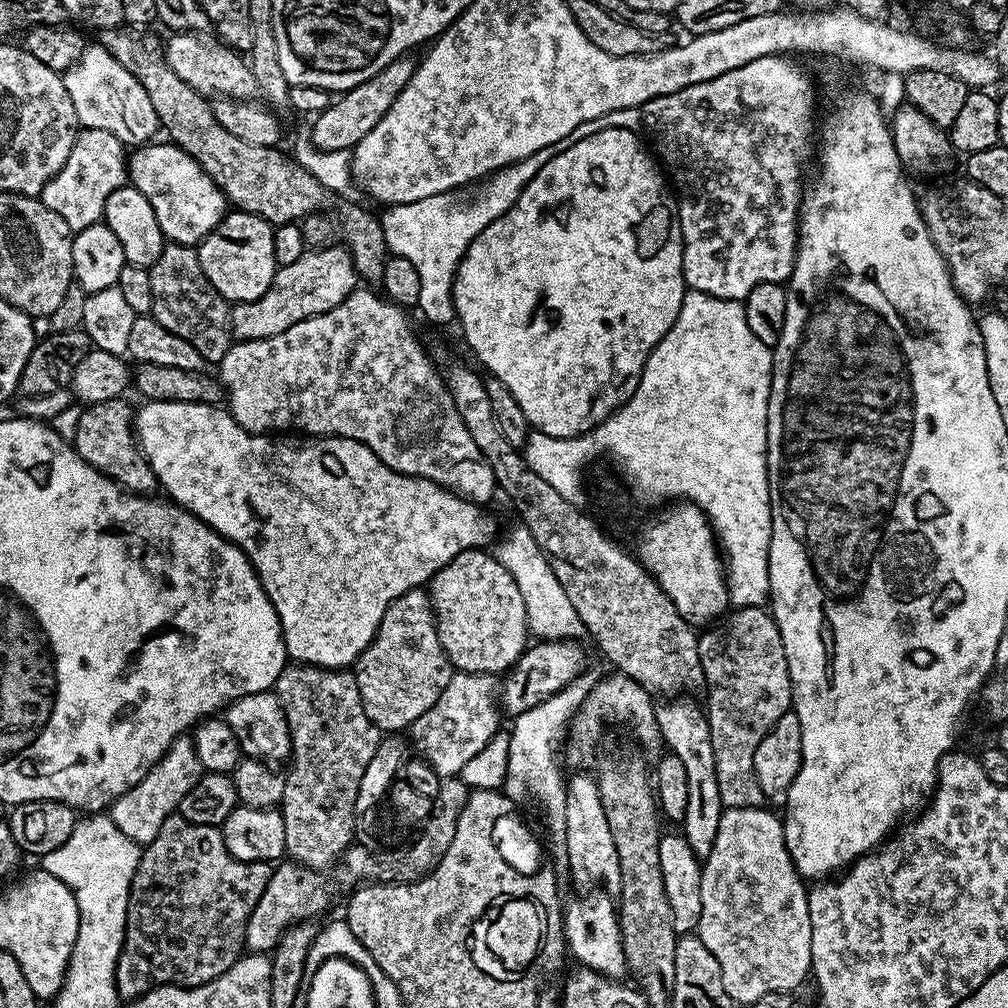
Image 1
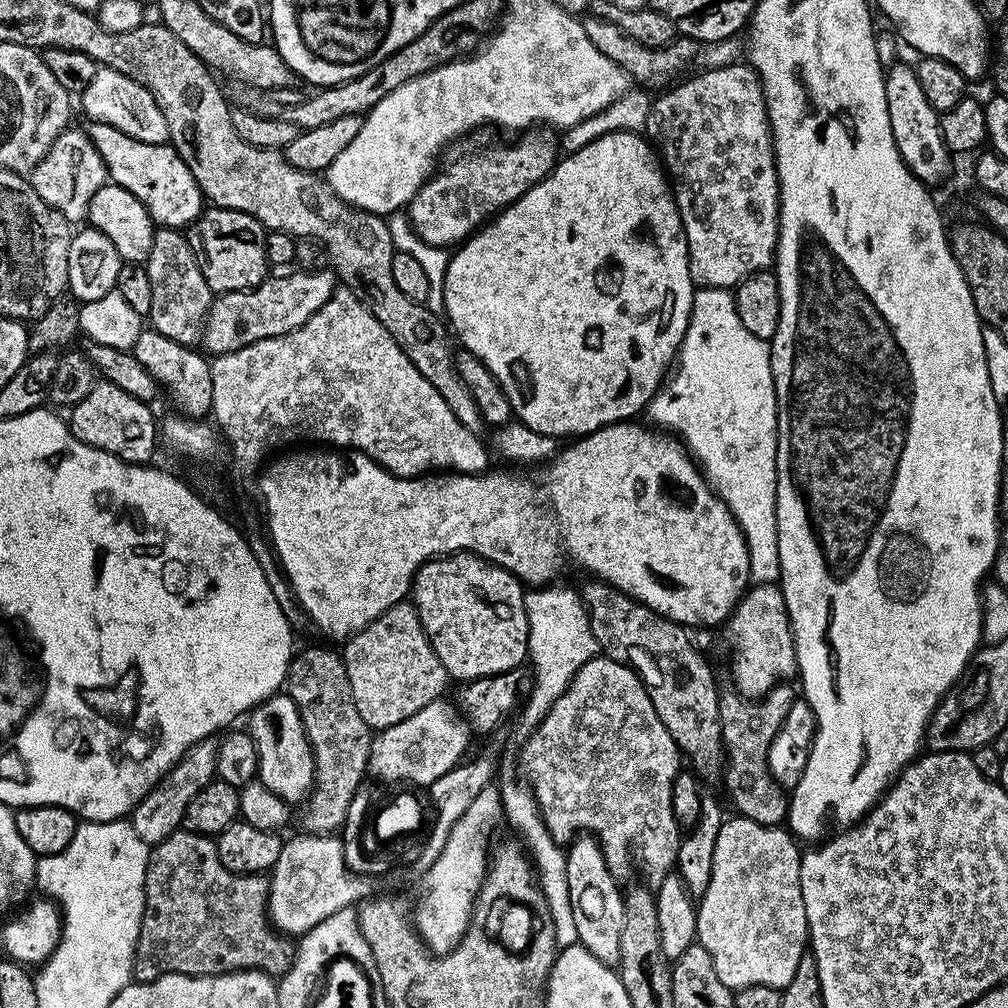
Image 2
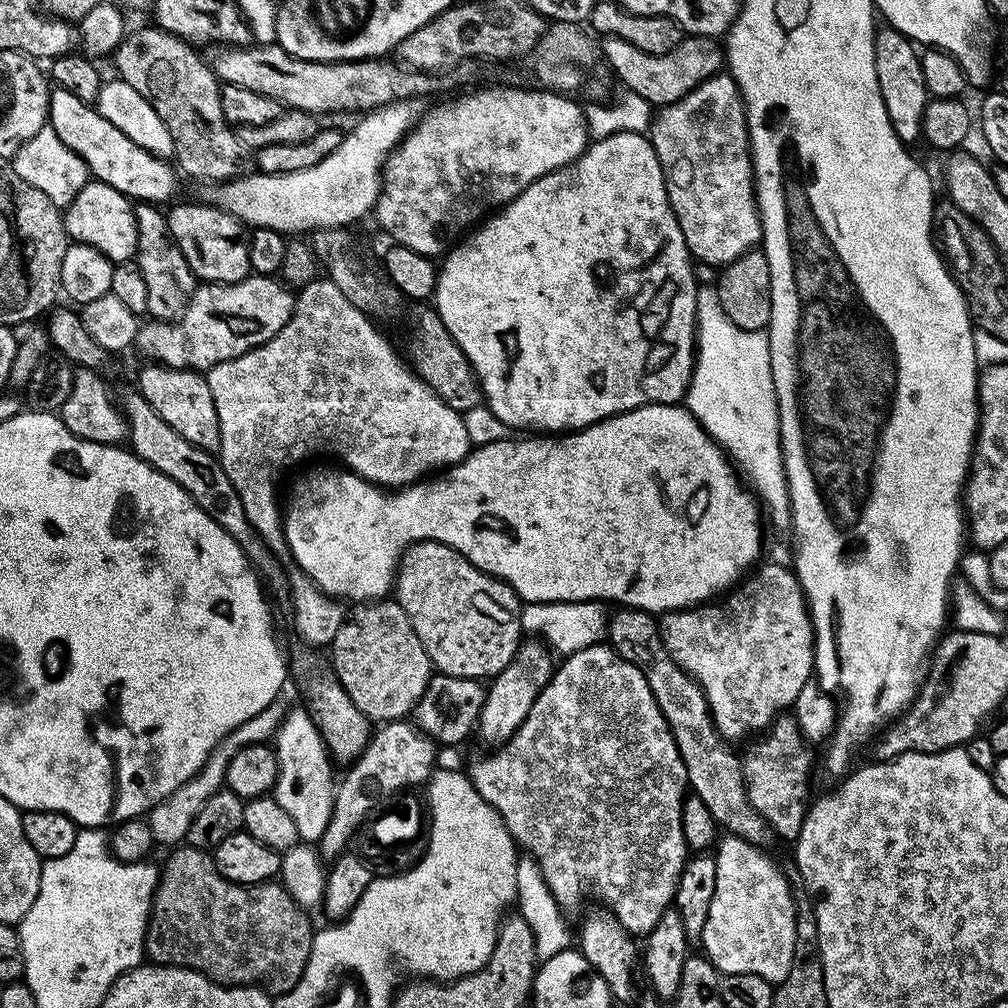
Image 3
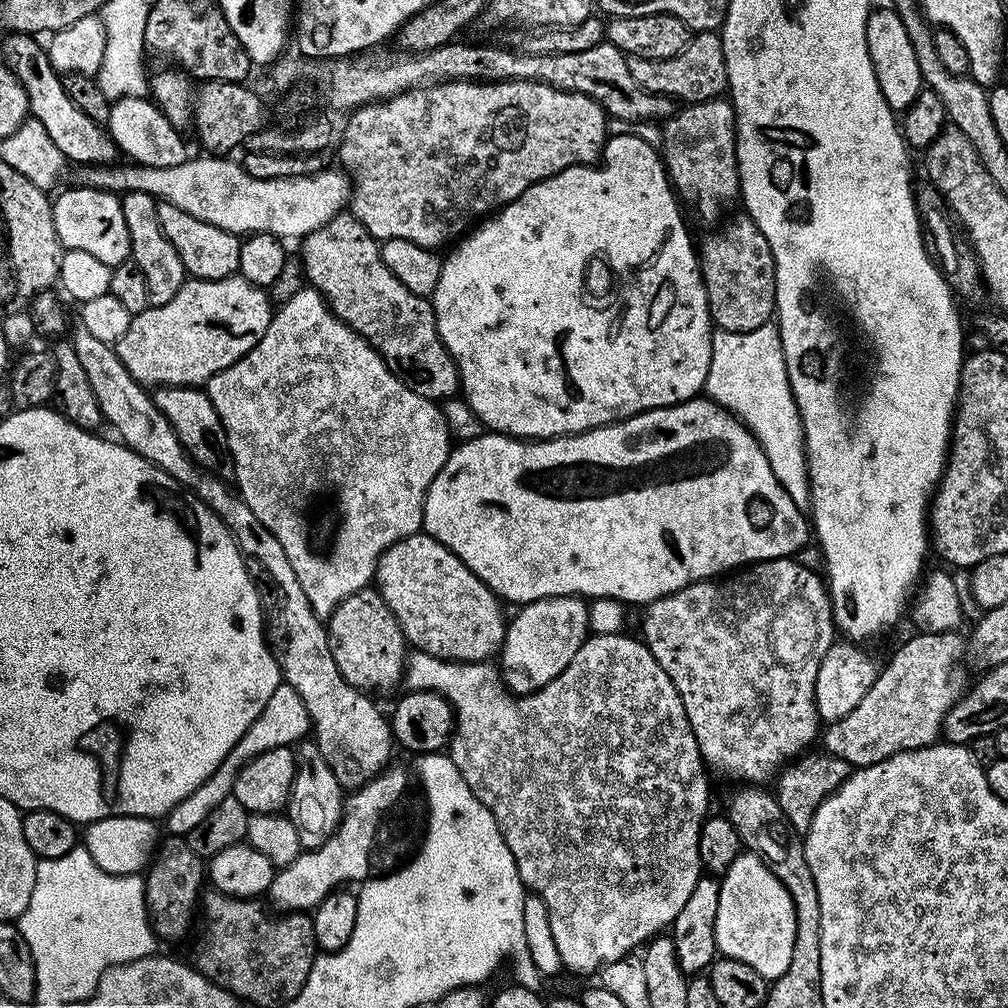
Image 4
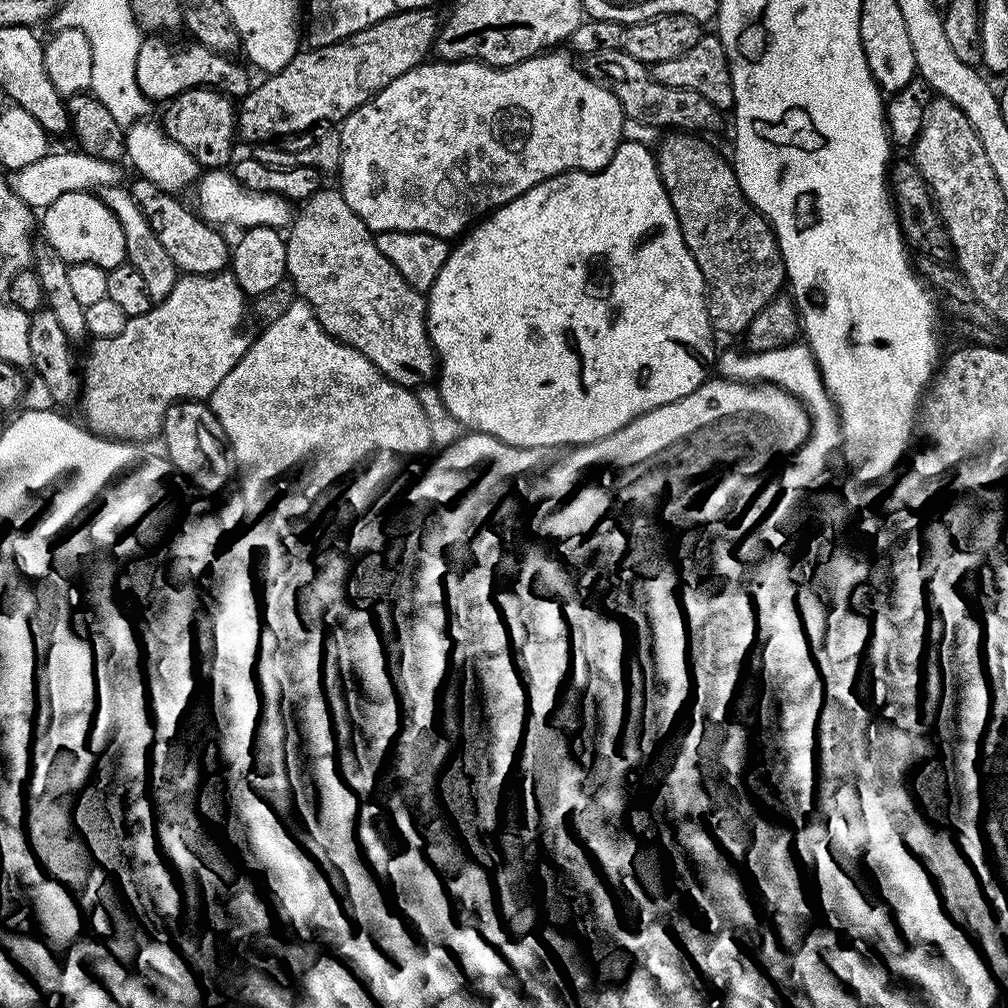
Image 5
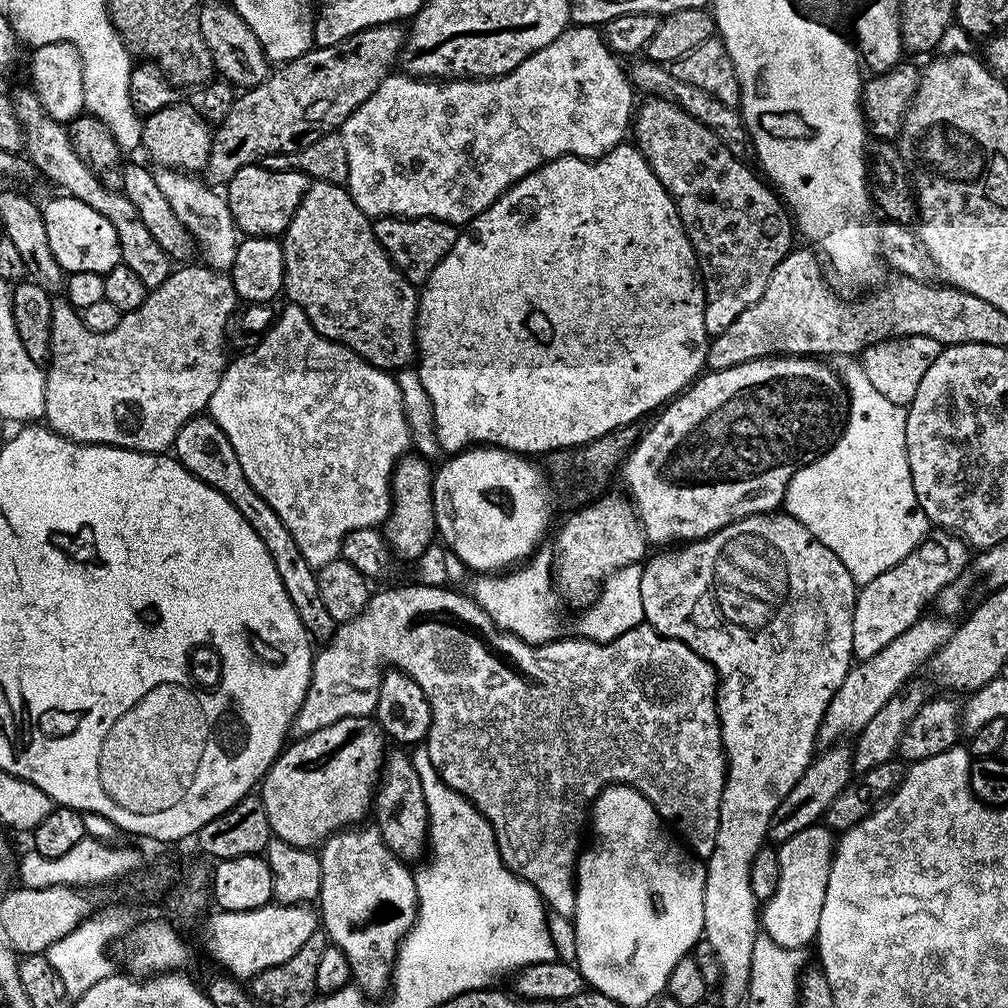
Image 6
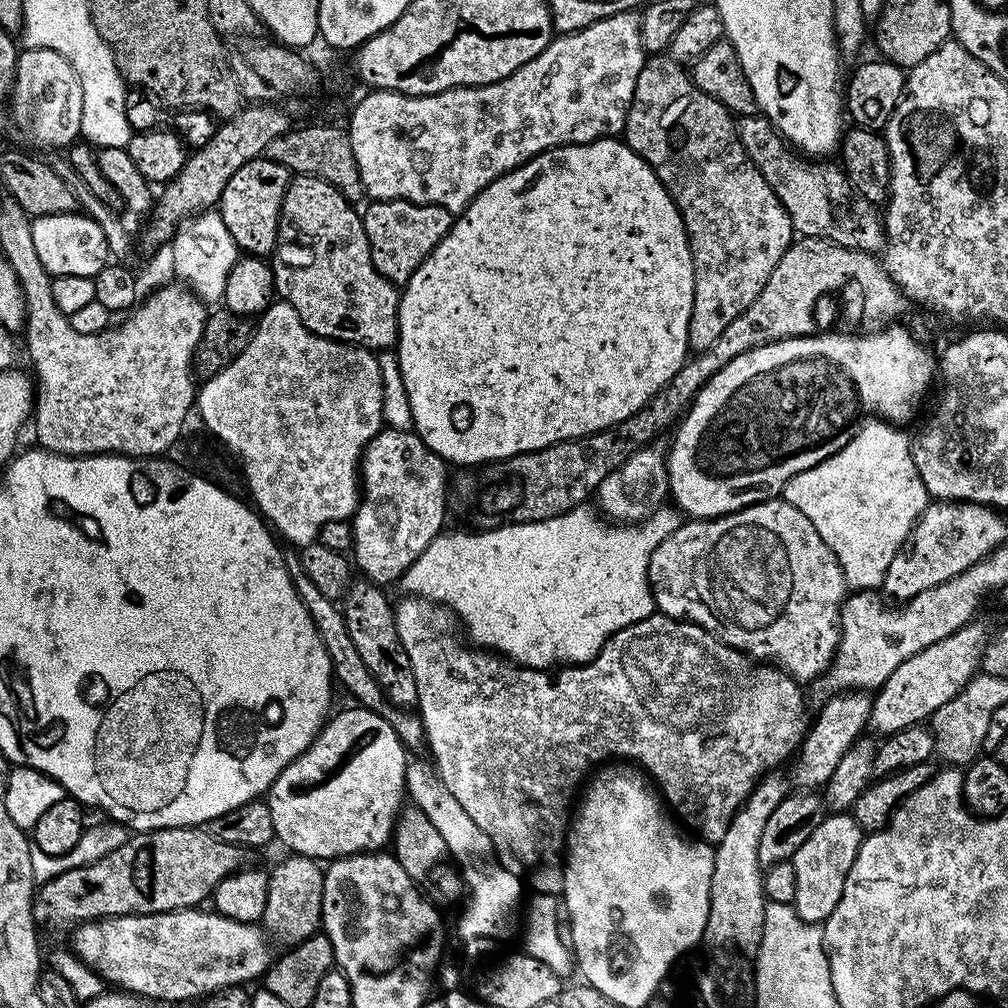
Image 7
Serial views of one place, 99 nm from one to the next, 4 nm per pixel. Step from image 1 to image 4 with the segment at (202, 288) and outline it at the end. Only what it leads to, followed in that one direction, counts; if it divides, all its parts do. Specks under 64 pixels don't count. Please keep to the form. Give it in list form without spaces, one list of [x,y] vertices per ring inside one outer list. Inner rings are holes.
[[[134,190],[123,193],[120,205],[126,218],[126,230],[130,234],[130,259],[146,277],[149,305],[170,302],[170,298],[174,298],[174,294],[178,294],[178,290],[184,284],[186,273],[182,266],[182,258],[178,258],[178,250],[174,250],[174,246],[170,246],[170,238],[162,234],[162,222],[158,222],[156,197],[142,190]]]

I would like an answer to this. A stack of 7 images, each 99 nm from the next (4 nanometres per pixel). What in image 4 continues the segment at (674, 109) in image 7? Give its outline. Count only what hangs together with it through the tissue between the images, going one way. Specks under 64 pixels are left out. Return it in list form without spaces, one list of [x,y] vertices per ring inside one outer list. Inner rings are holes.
[[[746,214],[739,215],[734,217],[729,224],[721,223],[719,225],[721,228],[717,232],[710,233],[701,244],[700,241],[698,244],[700,277],[704,280],[704,289],[708,299],[708,312],[712,315],[713,325],[721,332],[749,332],[750,330],[758,330],[758,326],[769,323],[773,319],[776,310],[776,267],[774,266],[774,254],[770,250],[770,242],[766,242],[766,234],[762,234],[762,230],[758,230],[758,226],[750,217]]]

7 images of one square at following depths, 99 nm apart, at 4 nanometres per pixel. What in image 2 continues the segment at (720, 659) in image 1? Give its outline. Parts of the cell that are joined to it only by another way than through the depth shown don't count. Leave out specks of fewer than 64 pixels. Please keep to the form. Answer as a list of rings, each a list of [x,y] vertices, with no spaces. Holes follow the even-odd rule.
[[[788,682],[775,684],[765,696],[759,698],[741,696],[735,690],[725,691],[720,698],[720,725],[724,743],[722,781],[728,791],[727,803],[732,803],[739,815],[762,826],[780,826],[788,819],[790,796],[770,774],[768,751],[790,706],[798,699],[797,689],[792,689],[792,686]]]

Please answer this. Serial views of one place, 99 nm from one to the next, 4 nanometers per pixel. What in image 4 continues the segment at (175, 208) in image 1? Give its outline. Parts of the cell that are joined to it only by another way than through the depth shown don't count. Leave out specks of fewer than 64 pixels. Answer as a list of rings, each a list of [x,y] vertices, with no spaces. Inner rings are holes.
[[[12,34],[4,44],[3,63],[20,79],[28,95],[28,110],[31,119],[46,126],[46,134],[54,141],[54,146],[62,150],[65,161],[72,160],[79,166],[108,166],[117,159],[115,141],[101,125],[96,124],[66,94],[61,73],[54,70],[45,45],[39,44],[32,34]]]

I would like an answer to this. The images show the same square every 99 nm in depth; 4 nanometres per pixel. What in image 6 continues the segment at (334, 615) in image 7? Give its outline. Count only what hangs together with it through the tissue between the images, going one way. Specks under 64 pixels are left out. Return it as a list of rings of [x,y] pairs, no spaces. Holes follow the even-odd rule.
[[[201,414],[184,423],[176,435],[174,456],[187,472],[194,474],[214,490],[218,490],[218,494],[226,497],[230,506],[234,506],[234,510],[238,510],[238,514],[242,514],[242,518],[250,522],[254,534],[262,538],[262,546],[266,546],[274,562],[274,570],[278,570],[278,578],[282,578],[282,586],[286,586],[286,594],[309,637],[313,641],[320,640],[319,642],[331,640],[336,633],[338,621],[330,618],[330,613],[322,602],[316,577],[317,569],[312,568],[310,562],[306,562],[306,558],[302,558],[302,550],[298,550],[298,542],[294,542],[290,530],[282,526],[282,518],[274,514],[266,498],[262,498],[262,494],[258,494],[258,490],[250,486],[246,474],[242,474],[242,462],[238,462],[238,454],[234,454],[234,446],[230,446],[230,438],[222,434],[222,430],[212,421],[211,416]]]

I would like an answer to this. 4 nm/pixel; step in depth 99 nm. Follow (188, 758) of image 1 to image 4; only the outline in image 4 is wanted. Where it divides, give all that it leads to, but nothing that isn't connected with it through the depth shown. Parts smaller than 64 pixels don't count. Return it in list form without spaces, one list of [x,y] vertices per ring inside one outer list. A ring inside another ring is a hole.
[[[281,682],[274,690],[274,694],[270,694],[270,698],[259,716],[254,718],[254,722],[249,724],[245,732],[241,732],[235,744],[227,749],[228,752],[225,751],[221,755],[220,764],[212,769],[208,779],[197,783],[196,789],[189,796],[182,797],[176,805],[173,803],[169,807],[166,817],[169,828],[167,831],[173,836],[187,838],[190,830],[194,830],[194,826],[198,826],[198,822],[204,821],[206,814],[210,814],[210,810],[214,810],[214,806],[218,806],[218,802],[222,802],[222,798],[232,795],[236,774],[243,764],[249,764],[254,758],[258,758],[258,754],[266,754],[266,750],[271,748],[287,749],[287,744],[294,743],[293,745],[295,745],[297,742],[303,741],[307,737],[304,735],[309,735],[309,732],[308,711],[302,698],[290,685]]]

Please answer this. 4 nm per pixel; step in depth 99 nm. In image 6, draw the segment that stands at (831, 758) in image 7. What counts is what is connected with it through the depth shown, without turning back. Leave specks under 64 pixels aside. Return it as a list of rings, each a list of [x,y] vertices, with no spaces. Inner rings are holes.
[[[921,615],[914,626],[903,631],[898,638],[883,647],[878,654],[872,655],[866,660],[855,663],[849,668],[846,678],[842,678],[842,686],[830,698],[826,706],[826,714],[820,723],[819,743],[831,746],[843,741],[844,736],[859,733],[868,721],[881,710],[892,697],[898,694],[908,681],[917,674],[918,668],[931,659],[942,645],[949,640],[954,631],[953,623],[942,616]]]

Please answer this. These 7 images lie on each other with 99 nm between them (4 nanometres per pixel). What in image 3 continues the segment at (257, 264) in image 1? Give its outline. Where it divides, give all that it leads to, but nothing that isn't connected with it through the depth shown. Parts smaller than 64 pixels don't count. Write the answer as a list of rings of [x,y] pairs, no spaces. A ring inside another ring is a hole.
[[[211,203],[176,204],[167,209],[168,225],[182,258],[197,281],[205,284],[240,284],[253,271],[250,262],[250,232],[244,221]]]

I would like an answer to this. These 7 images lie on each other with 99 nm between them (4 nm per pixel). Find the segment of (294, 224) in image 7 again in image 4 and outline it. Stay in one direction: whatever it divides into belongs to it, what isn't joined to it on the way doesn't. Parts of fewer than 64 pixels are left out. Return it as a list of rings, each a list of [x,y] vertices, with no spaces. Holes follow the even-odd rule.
[[[351,211],[339,212],[337,216],[330,218],[330,222],[326,222],[326,226],[303,237],[301,244],[304,245],[298,249],[298,255],[304,264],[307,283],[324,295],[332,313],[343,324],[354,329],[383,358],[388,369],[406,387],[422,398],[437,402],[451,400],[460,392],[460,372],[438,334],[436,311],[432,308],[431,299],[410,294],[410,290],[406,290],[406,286],[402,286],[402,282],[398,282],[398,278],[390,274],[386,262],[382,262],[380,244]]]

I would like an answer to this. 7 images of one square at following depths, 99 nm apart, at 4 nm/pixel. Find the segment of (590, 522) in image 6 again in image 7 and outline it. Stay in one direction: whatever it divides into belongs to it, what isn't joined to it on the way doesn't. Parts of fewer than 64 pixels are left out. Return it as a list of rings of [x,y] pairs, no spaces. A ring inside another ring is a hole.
[[[657,438],[645,448],[639,448],[624,465],[602,478],[594,493],[595,503],[600,503],[599,511],[609,521],[635,524],[652,515],[669,499],[668,491],[668,450],[663,439]]]

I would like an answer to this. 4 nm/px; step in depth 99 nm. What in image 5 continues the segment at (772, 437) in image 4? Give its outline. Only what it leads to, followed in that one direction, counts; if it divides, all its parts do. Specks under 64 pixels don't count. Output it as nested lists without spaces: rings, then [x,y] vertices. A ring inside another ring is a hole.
[[[793,342],[782,348],[766,350],[765,352],[723,352],[718,356],[718,372],[721,377],[729,380],[742,380],[745,382],[763,382],[776,384],[791,392],[797,400],[803,402],[808,411],[816,408],[820,416],[828,416],[828,405],[832,403],[829,396],[820,396],[820,370],[816,366],[816,360],[803,343]]]

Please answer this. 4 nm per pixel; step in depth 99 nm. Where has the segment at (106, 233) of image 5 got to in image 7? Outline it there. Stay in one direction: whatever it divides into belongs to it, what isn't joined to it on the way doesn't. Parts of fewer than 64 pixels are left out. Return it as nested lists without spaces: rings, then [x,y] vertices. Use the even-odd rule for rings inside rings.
[[[67,212],[66,214],[54,214],[53,216],[37,216],[31,221],[34,234],[34,247],[38,253],[38,259],[42,266],[46,266],[49,276],[96,276],[98,270],[109,263],[108,247],[106,246],[106,234],[102,234],[102,226],[94,222],[87,214]]]

